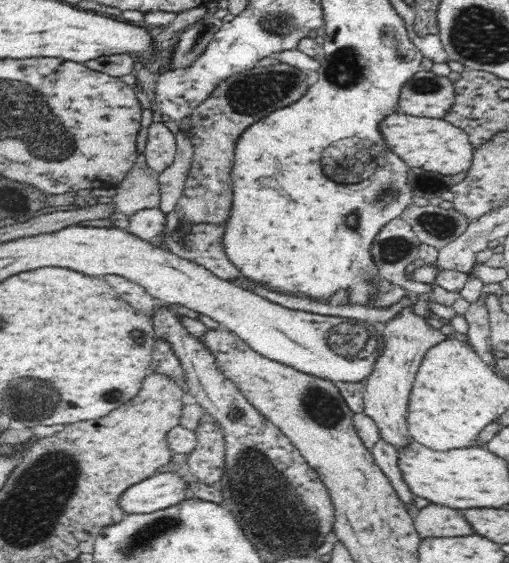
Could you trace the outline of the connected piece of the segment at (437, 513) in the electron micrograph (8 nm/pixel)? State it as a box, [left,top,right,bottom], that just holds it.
[414,505,475,537]

